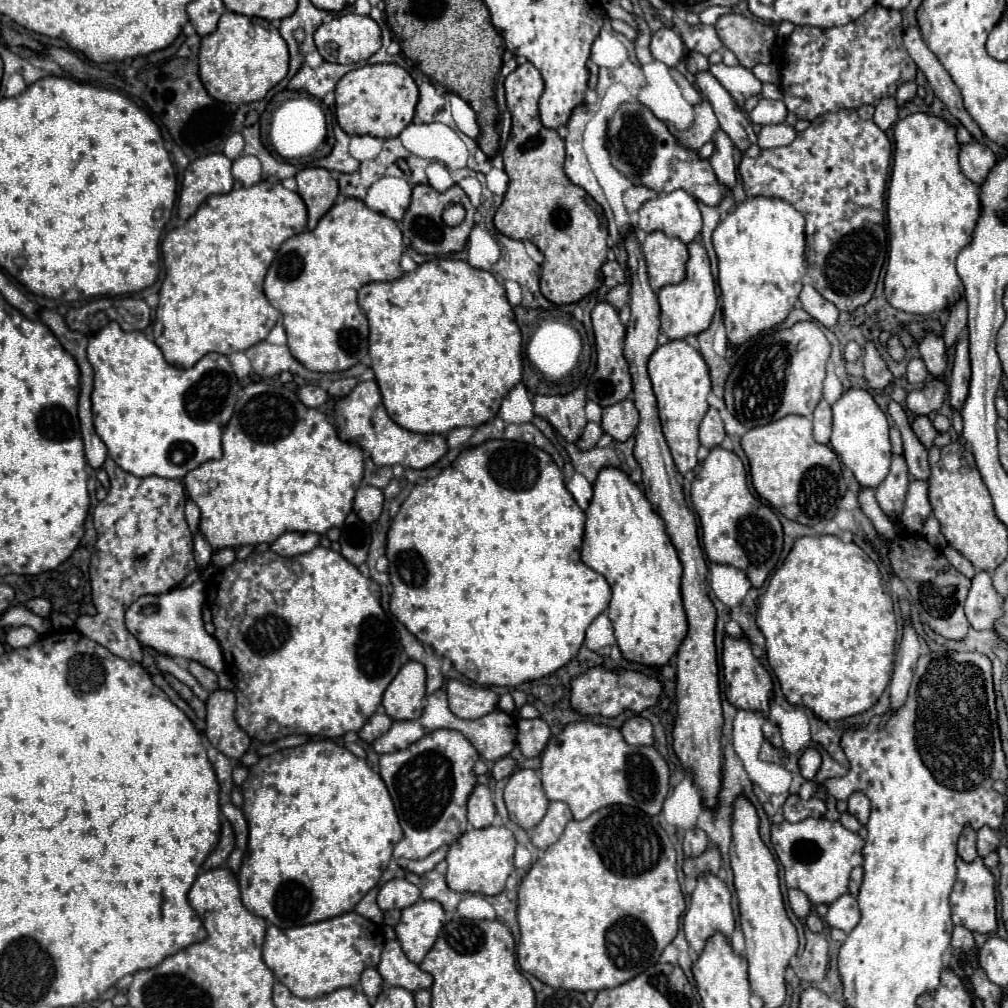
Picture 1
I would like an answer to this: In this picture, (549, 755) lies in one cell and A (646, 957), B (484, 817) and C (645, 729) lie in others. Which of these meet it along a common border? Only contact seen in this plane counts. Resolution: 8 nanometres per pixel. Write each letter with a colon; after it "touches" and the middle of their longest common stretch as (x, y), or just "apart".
A: touches (612, 806)
B: apart
C: touches (630, 743)

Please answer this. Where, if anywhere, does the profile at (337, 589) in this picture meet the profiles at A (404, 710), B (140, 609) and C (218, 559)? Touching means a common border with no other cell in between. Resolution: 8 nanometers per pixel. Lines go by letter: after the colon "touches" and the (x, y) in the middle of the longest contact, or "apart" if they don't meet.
A: touches (388, 686)
B: touches (221, 652)
C: touches (226, 566)

